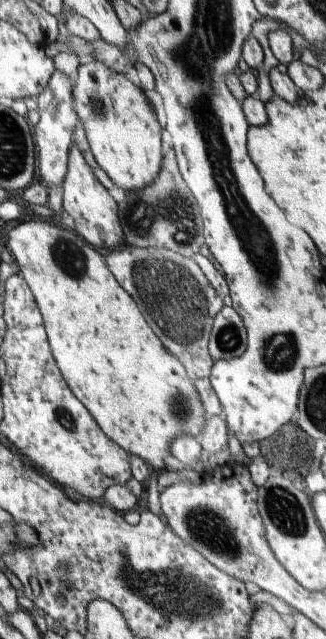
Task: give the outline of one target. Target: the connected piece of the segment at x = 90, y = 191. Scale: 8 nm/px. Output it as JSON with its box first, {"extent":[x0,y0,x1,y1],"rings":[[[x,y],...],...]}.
{"extent":[63,146,124,248],"rings":[[[73,146],[72,155],[69,158],[69,171],[63,183],[63,211],[68,216],[72,228],[77,230],[90,246],[96,248],[115,248],[124,241],[123,230],[119,224],[119,208],[115,200],[109,196],[109,192],[97,182],[93,176],[88,162],[85,160],[79,147]]]}

